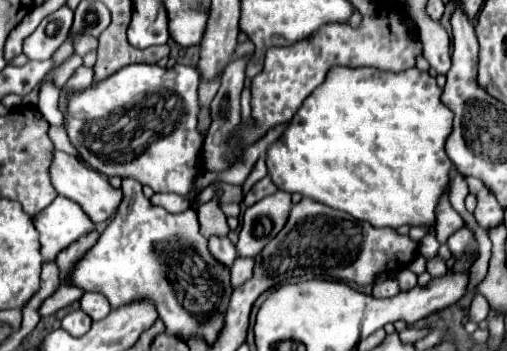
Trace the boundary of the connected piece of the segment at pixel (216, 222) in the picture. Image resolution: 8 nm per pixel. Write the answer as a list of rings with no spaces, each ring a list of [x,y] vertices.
[[[216,198],[212,202],[200,206],[196,212],[198,212],[198,222],[200,222],[200,234],[206,240],[212,238],[212,236],[228,236],[230,228],[226,224],[224,212],[218,208]]]

